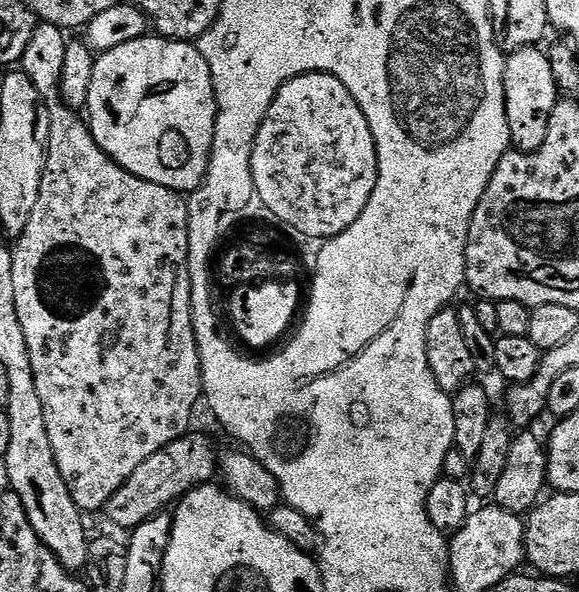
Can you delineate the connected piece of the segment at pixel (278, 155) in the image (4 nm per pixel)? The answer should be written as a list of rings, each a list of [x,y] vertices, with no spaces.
[[[309,72],[299,75],[287,81],[280,88],[276,94],[276,98],[272,100],[272,104],[268,108],[263,122],[260,124],[259,134],[256,135],[256,140],[253,143],[252,166],[255,168],[257,184],[259,184],[259,190],[261,190],[263,198],[265,198],[265,202],[281,218],[285,218],[286,223],[290,223],[292,227],[297,227],[297,229],[303,230],[308,235],[319,237],[341,230],[343,226],[347,226],[357,216],[357,212],[363,212],[367,202],[370,200],[371,194],[374,192],[378,180],[377,147],[375,146],[374,134],[371,132],[366,115],[363,114],[359,104],[355,102],[355,98],[351,92],[347,90],[347,86],[327,72]]]

